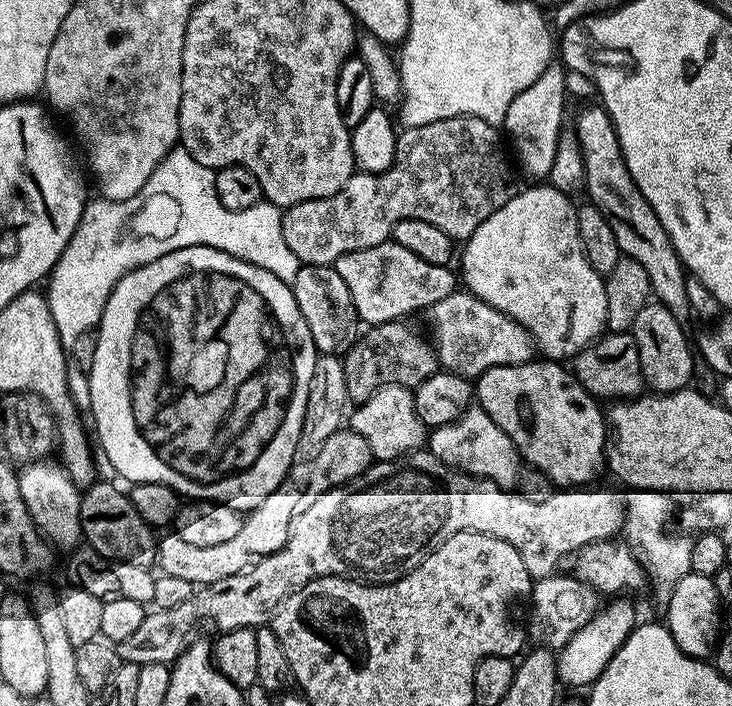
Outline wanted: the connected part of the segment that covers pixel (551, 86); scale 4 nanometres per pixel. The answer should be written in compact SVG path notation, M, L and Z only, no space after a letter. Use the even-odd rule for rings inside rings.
M558 60L549 61L549 64L538 76L533 86L516 95L507 107L504 115L503 129L511 148L517 169L530 178L547 179L552 172L557 146L562 138L562 120L566 106L567 69Z

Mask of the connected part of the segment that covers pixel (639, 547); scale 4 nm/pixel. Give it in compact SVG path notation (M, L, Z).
M651 488L632 490L626 496L626 511L624 513L624 526L622 529L623 543L637 558L648 573L649 577L656 580L656 596L660 602L667 602L672 597L674 586L686 574L692 571L690 554L692 553L692 540L687 535L675 536L668 532L668 523L673 523L674 513L678 504L666 492L653 492Z

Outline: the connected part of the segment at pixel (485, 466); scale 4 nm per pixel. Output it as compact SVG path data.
M478 406L468 408L458 419L446 426L431 429L426 448L442 463L467 472L469 476L494 482L499 488L511 489L519 481L522 457L516 451L514 442L510 442L498 422L494 422L494 418L490 418L490 414L486 414L486 410Z

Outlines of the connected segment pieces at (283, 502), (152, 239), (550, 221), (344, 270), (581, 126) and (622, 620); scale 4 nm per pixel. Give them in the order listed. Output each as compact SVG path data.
M351 426L340 427L323 442L316 454L308 459L297 459L293 463L278 490L274 490L274 494L266 497L257 508L241 519L240 529L234 538L214 546L190 546L190 542L185 542L178 535L161 535L156 545L159 571L170 578L183 578L194 586L203 586L222 582L222 578L230 578L230 574L238 574L252 567L257 560L286 546L288 528L294 518L298 518L298 514L310 510L310 506L314 506L322 494L361 476L373 463L374 457L370 446L366 446L366 438L362 438L362 434L358 434Z
M177 146L150 174L146 186L134 194L134 198L125 200L89 199L84 206L84 213L66 246L66 250L58 258L58 262L47 277L46 295L50 314L54 314L54 322L58 326L60 341L64 345L77 341L78 334L95 329L100 323L106 302L110 298L112 288L128 272L146 266L174 250L182 250L186 246L210 246L230 254L235 260L245 260L254 266L262 266L262 270L270 270L278 278L292 281L298 274L301 262L286 246L286 238L282 236L282 212L276 205L261 202L250 206L250 210L231 212L218 202L216 193L216 174L213 169L202 166L182 146Z
M545 186L545 188L528 188L517 191L515 196L510 198L510 202L506 202L506 206L502 206L502 210L494 210L494 214L490 214L490 218L486 218L486 222L482 222L482 226L478 226L478 230L474 230L474 234L470 234L470 238L463 241L462 248L464 253L459 253L458 264L460 260L459 271L462 273L462 284L467 291L473 296L478 297L482 302L489 304L494 310L498 310L502 314L506 314L510 318L514 318L528 331L534 341L535 347L540 348L545 357L553 362L564 362L575 357L586 345L592 343L605 331L608 319L606 318L606 290L604 289L604 276L594 270L594 266L590 266L590 262L584 253L582 246L582 238L578 234L578 222L576 221L576 208L571 204L569 197L565 193L559 192L557 188Z
M385 242L378 246L370 246L366 250L354 250L350 254L342 254L334 265L336 272L346 282L346 290L350 290L350 298L354 298L354 310L358 310L361 321L365 325L385 324L391 320L403 321L404 316L411 312L423 313L432 308L434 302L442 302L451 292L457 291L458 276L455 271L447 264L431 264L422 262L418 254L410 254L406 246L398 246L394 242Z
M602 106L588 108L576 120L574 135L584 154L584 188L588 192L587 199L610 222L610 230L614 230L614 238L618 238L618 246L623 255L629 256L642 270L646 270L646 278L650 278L652 296L659 303L677 314L689 311L686 298L686 282L689 273L680 261L678 250L674 250L674 242L670 242L670 234L666 234L666 226L654 214L650 202L638 190L634 178L630 178L630 170L624 161L624 155L618 142L616 128Z
M612 598L612 600L603 605L596 617L582 626L570 642L566 642L563 648L559 649L556 657L556 669L560 675L561 685L572 688L580 688L595 684L596 679L604 673L610 658L614 658L621 646L626 642L626 638L636 629L638 617L636 617L636 608L631 604L628 598Z

